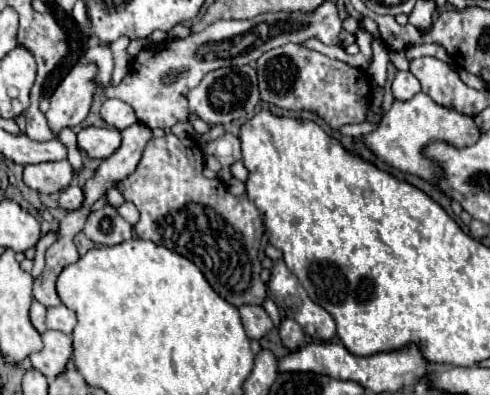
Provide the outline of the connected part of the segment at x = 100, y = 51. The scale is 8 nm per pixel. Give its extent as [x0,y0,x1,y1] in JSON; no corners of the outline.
[84,44,114,86]

